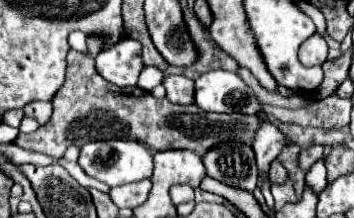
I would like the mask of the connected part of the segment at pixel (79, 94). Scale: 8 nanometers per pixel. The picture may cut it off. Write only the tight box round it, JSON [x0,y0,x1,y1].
[16,35,258,157]

